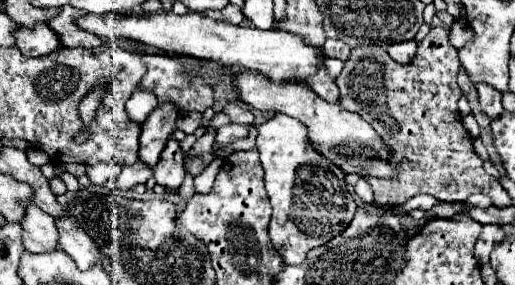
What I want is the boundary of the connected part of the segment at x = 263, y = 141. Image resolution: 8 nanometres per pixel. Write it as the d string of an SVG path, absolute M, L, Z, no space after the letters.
M276 114L266 124L258 126L256 148L260 154L260 164L264 168L264 184L272 204L272 220L268 226L270 240L278 248L284 264L302 264L312 248L330 242L334 236L342 234L356 212L356 202L352 194L330 194L324 188L304 186L296 180L296 170L318 170L330 166L330 162L320 156L312 144L306 140L306 128L298 120Z

